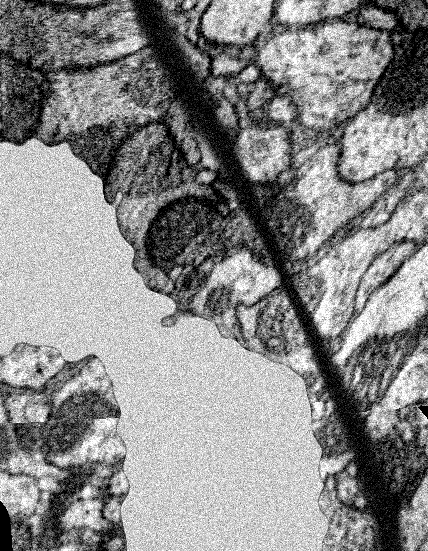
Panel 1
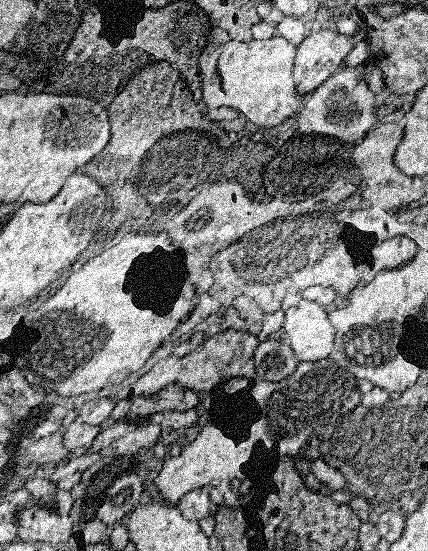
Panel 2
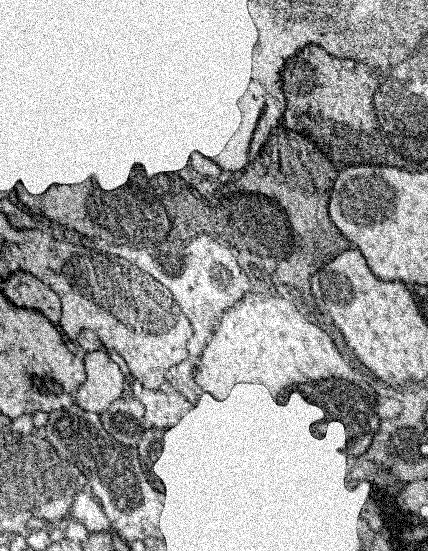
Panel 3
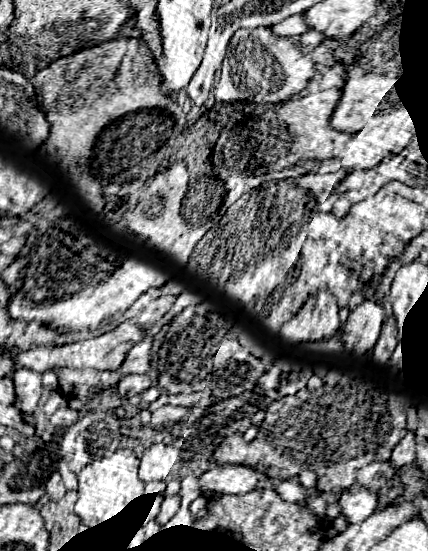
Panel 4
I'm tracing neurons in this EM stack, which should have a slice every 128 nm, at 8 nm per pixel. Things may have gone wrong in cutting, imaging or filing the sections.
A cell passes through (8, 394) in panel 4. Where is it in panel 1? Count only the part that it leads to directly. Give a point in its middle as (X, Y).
(115, 510)

